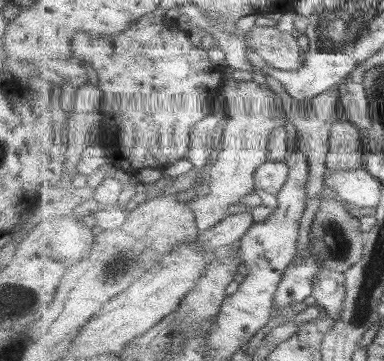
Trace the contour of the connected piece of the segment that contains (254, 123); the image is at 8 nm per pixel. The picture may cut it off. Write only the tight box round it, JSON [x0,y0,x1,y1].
[187,78,288,231]

